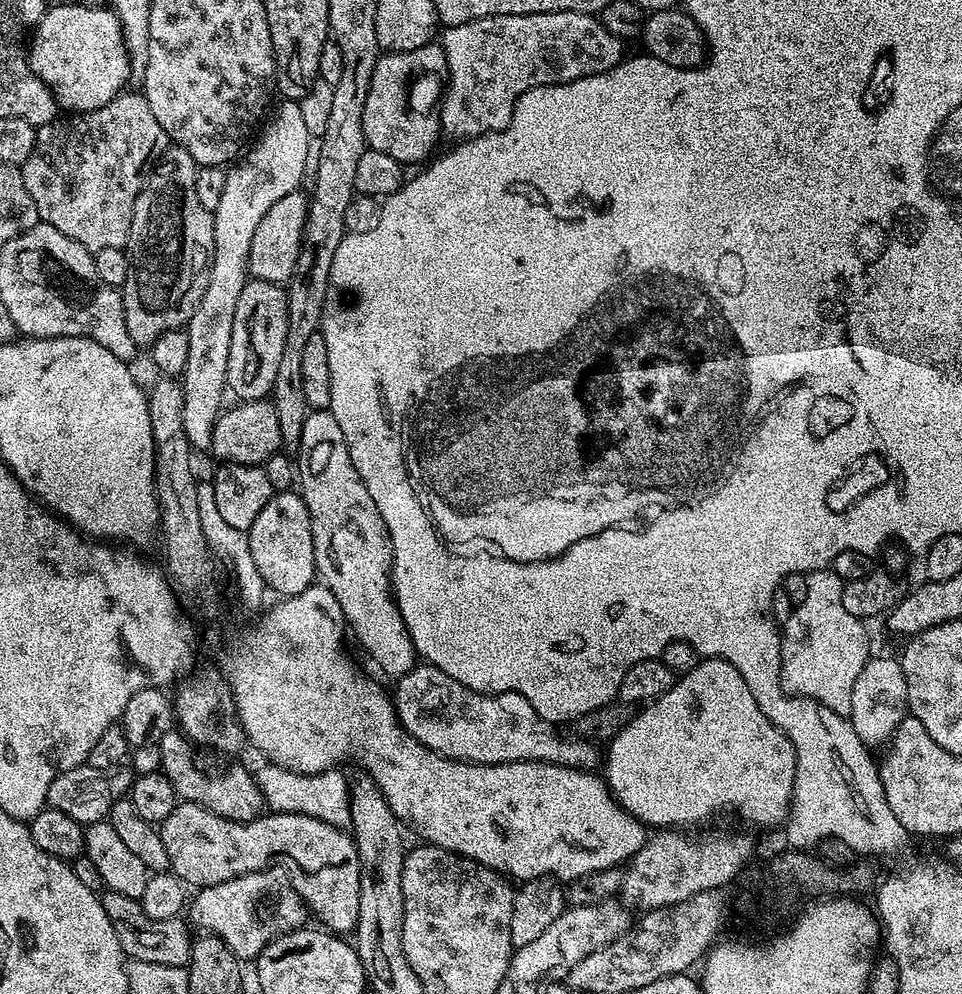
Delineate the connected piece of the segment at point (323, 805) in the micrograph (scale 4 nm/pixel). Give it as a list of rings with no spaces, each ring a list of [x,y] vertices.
[[[271,762],[261,763],[260,769],[255,769],[254,775],[256,785],[260,787],[260,792],[264,796],[264,803],[271,811],[285,812],[286,814],[306,814],[310,818],[318,818],[322,822],[326,822],[335,828],[347,829],[352,823],[352,815],[350,814],[350,780],[344,777],[339,767],[327,768],[324,772],[318,774],[302,774],[295,772],[289,768],[283,768]]]

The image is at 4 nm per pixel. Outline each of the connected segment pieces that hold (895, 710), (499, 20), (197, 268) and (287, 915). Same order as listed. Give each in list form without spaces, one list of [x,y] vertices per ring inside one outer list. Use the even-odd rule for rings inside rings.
[[[873,655],[865,662],[862,672],[855,679],[851,697],[849,717],[862,742],[869,746],[887,745],[898,725],[909,715],[908,695],[906,694],[906,674],[902,674],[899,659]]]
[[[543,12],[542,14],[522,14],[521,16],[487,16],[481,20],[471,20],[465,24],[453,24],[445,27],[443,32],[442,47],[448,67],[448,75],[446,77],[446,91],[442,97],[442,103],[439,105],[440,126],[443,135],[445,137],[453,136],[453,141],[456,142],[463,142],[473,136],[484,136],[487,132],[501,132],[512,120],[512,108],[516,105],[517,98],[526,94],[526,90],[547,84],[565,84],[571,80],[586,78],[587,75],[602,74],[620,63],[626,56],[626,52],[624,52],[625,41],[619,40],[614,34],[610,34],[610,30],[606,30],[606,26],[602,26],[602,22],[590,12]]]
[[[169,146],[134,202],[126,245],[128,273],[122,295],[126,330],[130,330],[130,338],[134,338],[140,350],[147,349],[162,334],[175,328],[184,328],[198,302],[202,302],[202,294],[206,294],[214,254],[214,226],[212,213],[206,210],[206,206],[202,206],[202,202],[198,202],[198,194],[194,190],[197,167],[196,160],[190,158],[188,151]]]
[[[279,868],[251,872],[230,882],[218,882],[218,886],[199,889],[187,905],[186,916],[193,929],[201,928],[199,930],[201,933],[221,939],[241,962],[255,961],[258,953],[272,940],[277,940],[287,932],[293,932],[295,928],[305,927],[310,920],[310,913],[308,907],[304,905],[304,900],[293,890],[288,875]]]

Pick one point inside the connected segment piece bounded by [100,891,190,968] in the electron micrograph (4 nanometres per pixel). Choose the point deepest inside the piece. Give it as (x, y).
(165, 942)

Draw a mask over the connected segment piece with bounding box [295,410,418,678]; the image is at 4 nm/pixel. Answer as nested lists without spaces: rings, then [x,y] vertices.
[[[309,411],[306,426],[302,426],[302,438],[295,462],[298,488],[310,510],[314,558],[319,579],[331,590],[334,598],[338,598],[338,606],[342,606],[342,614],[351,635],[352,632],[356,635],[369,658],[391,678],[404,676],[416,667],[418,657],[414,642],[406,630],[406,622],[402,622],[402,614],[392,590],[392,543],[386,522],[382,522],[382,514],[378,514],[378,506],[374,506],[374,498],[370,498],[370,490],[366,490],[366,482],[358,478],[354,462],[350,462],[350,450],[346,446],[346,438],[342,438],[342,426],[338,426],[331,411]]]

